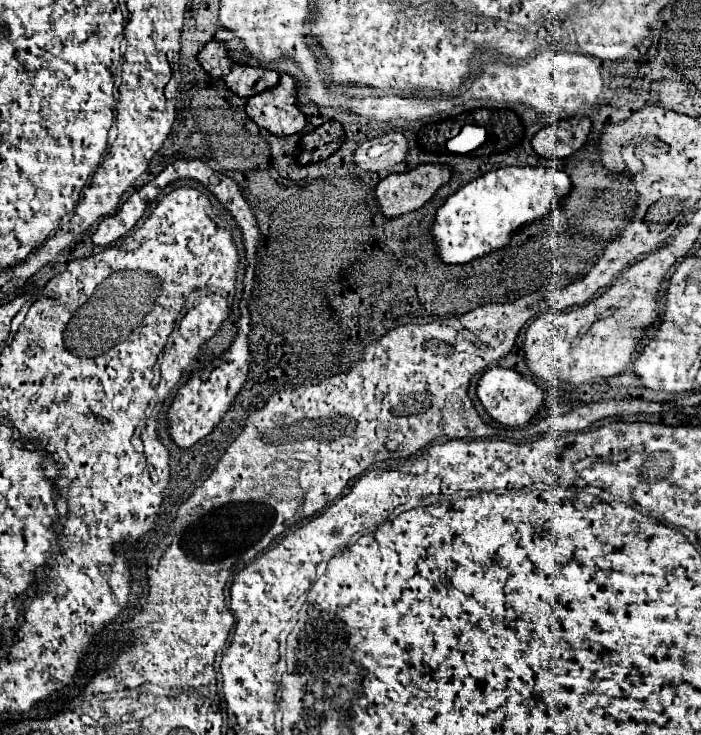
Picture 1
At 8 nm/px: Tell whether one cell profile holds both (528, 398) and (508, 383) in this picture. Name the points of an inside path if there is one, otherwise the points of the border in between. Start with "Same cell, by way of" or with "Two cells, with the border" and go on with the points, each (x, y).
Same cell, by way of (519, 388)

